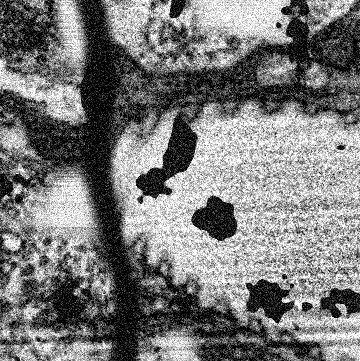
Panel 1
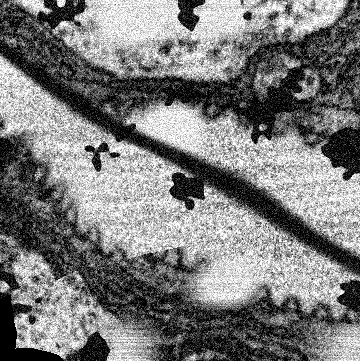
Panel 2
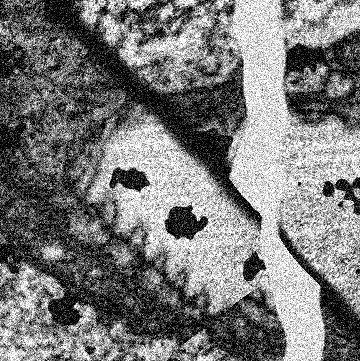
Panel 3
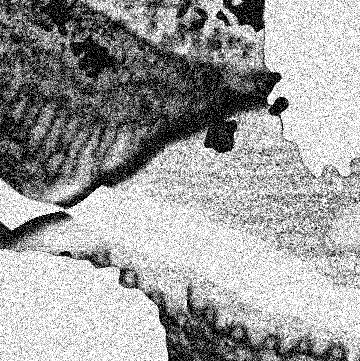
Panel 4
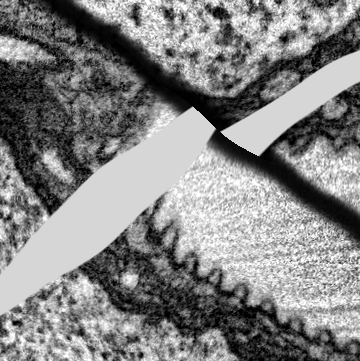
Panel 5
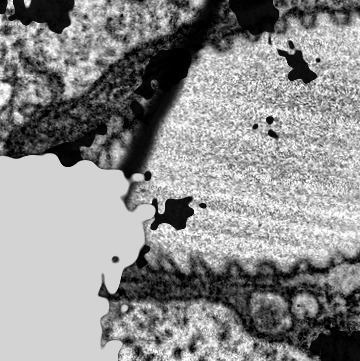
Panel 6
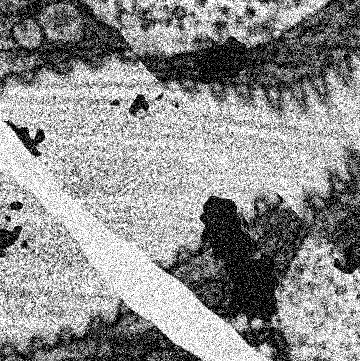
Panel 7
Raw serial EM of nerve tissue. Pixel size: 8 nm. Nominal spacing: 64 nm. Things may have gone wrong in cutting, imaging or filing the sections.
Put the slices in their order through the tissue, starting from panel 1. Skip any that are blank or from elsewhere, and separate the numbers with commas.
1, 5, 3, 4, 6, 7, 2

